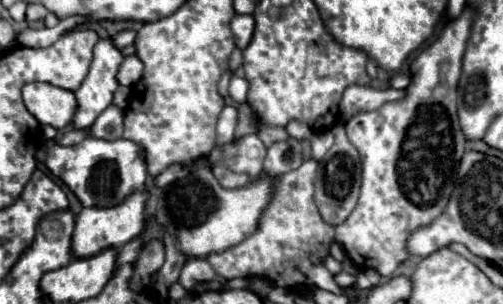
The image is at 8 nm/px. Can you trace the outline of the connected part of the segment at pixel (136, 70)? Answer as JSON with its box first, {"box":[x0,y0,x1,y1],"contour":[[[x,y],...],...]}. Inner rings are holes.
{"box":[117,55,143,85],"contour":[[[129,55],[129,57],[125,57],[125,61],[121,63],[117,81],[119,81],[121,85],[133,85],[135,81],[139,81],[141,75],[143,75],[143,61],[139,61],[139,57],[135,57],[135,55]]]}

